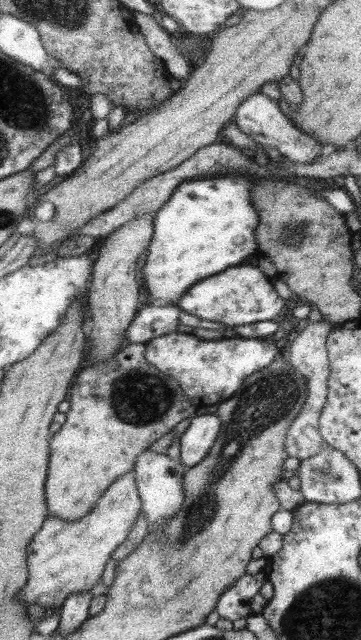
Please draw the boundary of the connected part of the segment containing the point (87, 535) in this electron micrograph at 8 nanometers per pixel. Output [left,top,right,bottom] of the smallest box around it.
[16,470,141,608]

